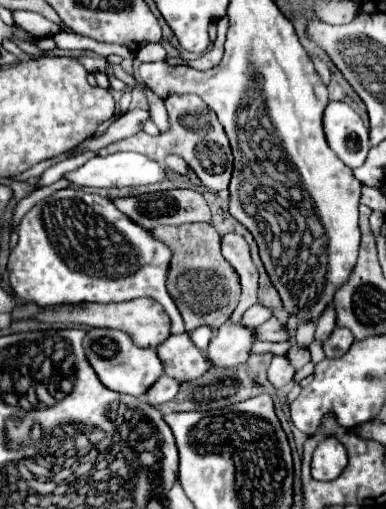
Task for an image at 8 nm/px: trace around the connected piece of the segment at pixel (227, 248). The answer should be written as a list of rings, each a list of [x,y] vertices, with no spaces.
[[[224,234],[222,236],[222,256],[232,264],[232,268],[240,276],[242,296],[240,296],[240,302],[238,302],[236,310],[230,316],[232,322],[240,322],[244,310],[250,308],[252,304],[256,304],[258,272],[256,272],[256,268],[252,264],[252,258],[250,258],[250,250],[248,250],[246,240],[242,236],[238,236],[238,234]]]

